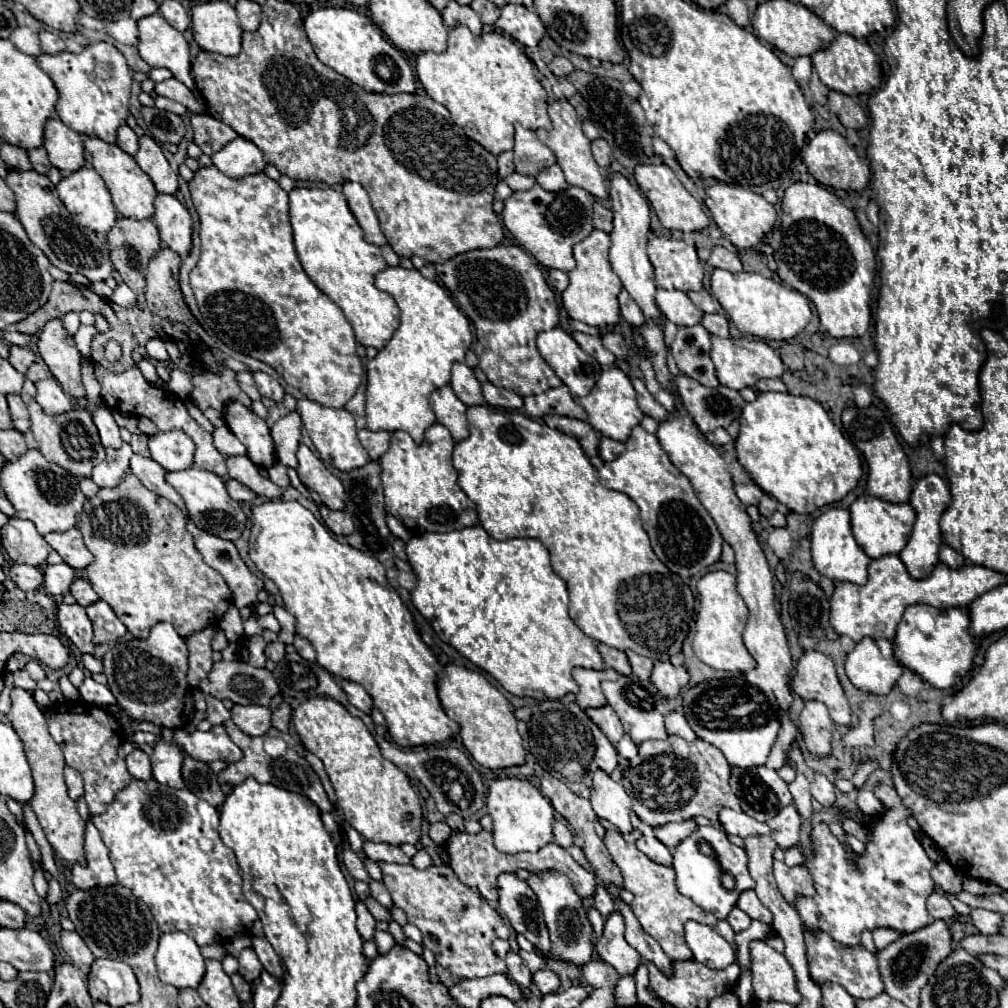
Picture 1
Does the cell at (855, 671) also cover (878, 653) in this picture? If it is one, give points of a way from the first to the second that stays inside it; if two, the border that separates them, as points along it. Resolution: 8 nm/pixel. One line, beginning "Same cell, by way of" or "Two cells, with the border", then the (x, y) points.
Same cell, by way of (861, 655)

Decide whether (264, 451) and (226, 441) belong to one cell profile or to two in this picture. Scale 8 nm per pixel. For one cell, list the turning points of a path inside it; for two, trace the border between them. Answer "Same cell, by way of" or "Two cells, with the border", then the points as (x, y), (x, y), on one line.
Two cells, with the border (226, 424), (233, 432), (233, 435), (245, 445), (247, 448), (246, 454)

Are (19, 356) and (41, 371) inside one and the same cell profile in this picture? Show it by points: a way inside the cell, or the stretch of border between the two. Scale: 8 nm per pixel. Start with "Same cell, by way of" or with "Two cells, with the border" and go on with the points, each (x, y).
Two cells, with the border (25, 374), (29, 370), (29, 367), (35, 362), (37, 353)

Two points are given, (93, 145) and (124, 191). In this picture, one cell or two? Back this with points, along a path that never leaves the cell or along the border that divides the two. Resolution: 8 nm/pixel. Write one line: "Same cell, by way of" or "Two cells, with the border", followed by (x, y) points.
Same cell, by way of (118, 168)

